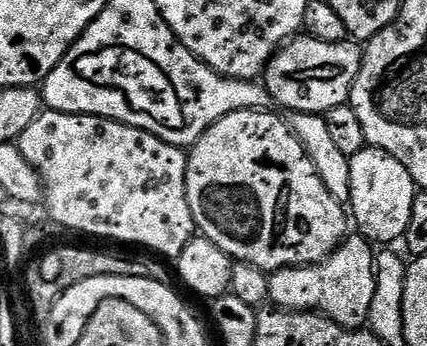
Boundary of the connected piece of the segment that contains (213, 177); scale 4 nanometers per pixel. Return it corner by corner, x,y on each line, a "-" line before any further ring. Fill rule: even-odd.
269,109
236,111
220,119
214,127
207,129
207,133
203,133
203,137
198,143
193,144
188,152
189,168
187,169
187,201
191,205
193,219
197,222
197,231
215,245
219,245
219,249
223,249
223,253
227,253
230,259
238,263
255,265
266,273
281,271
284,267
310,267
313,263
322,263
345,242
347,232
350,230
348,227
351,227
351,219
346,208
339,201
335,201
335,197
331,197
331,193
327,193
327,185
323,185
311,157
297,140
296,133
289,128
288,122
282,116
280,119
271,112
272,110

